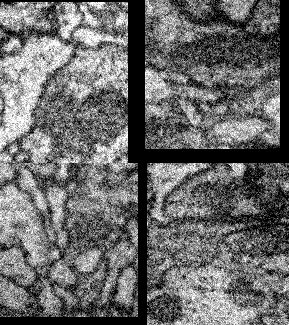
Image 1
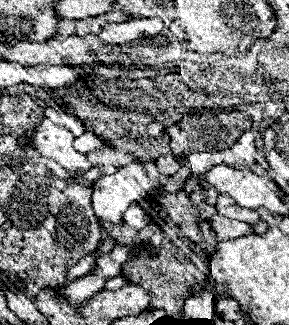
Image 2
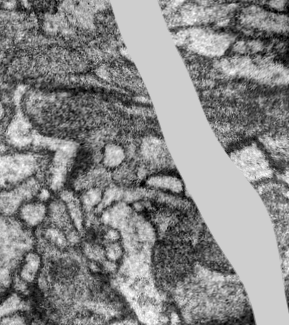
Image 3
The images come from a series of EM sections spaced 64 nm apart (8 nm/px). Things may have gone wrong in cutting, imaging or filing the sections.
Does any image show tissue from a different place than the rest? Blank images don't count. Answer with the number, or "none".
none

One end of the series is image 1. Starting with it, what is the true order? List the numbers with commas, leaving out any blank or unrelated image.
1, 3, 2

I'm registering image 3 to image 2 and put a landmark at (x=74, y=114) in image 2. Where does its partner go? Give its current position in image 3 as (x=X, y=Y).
(x=230, y=136)

